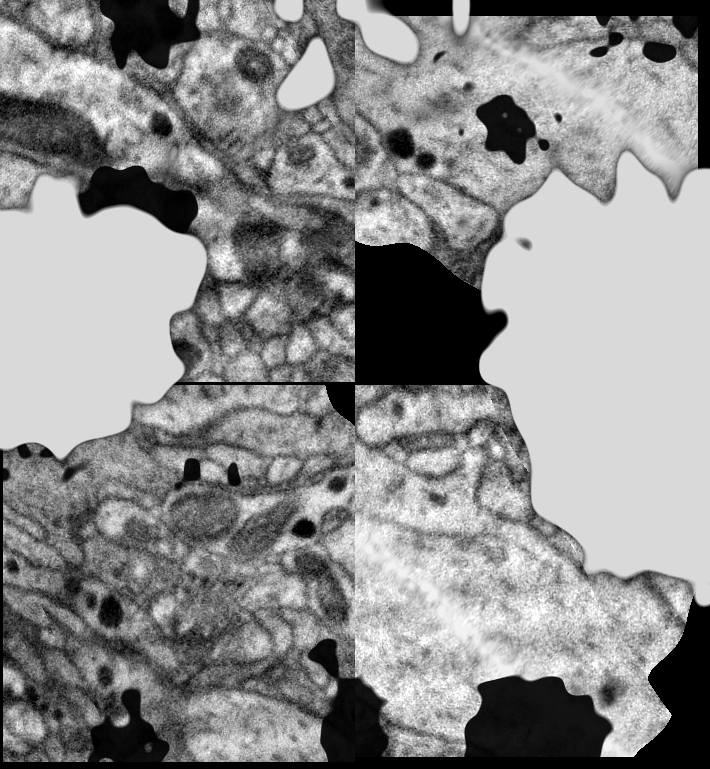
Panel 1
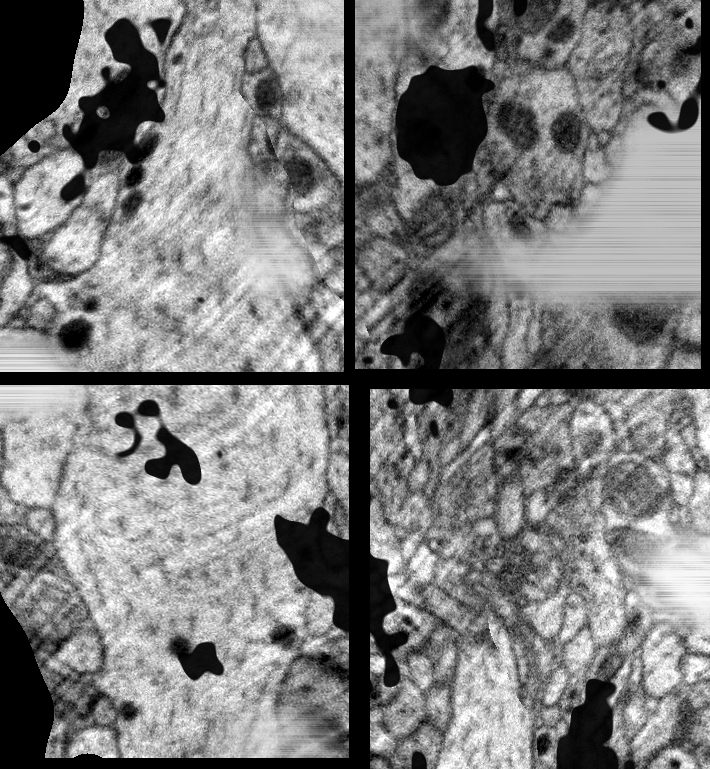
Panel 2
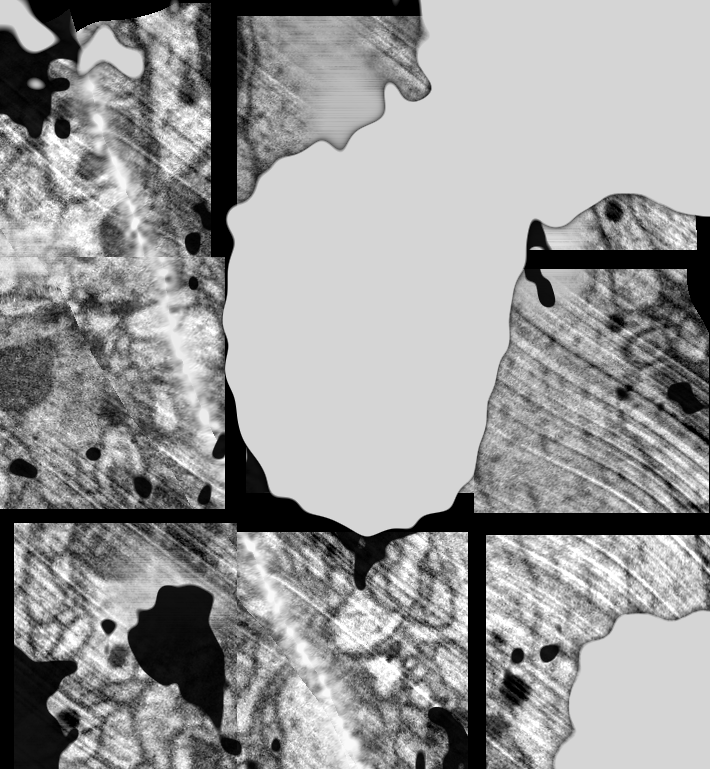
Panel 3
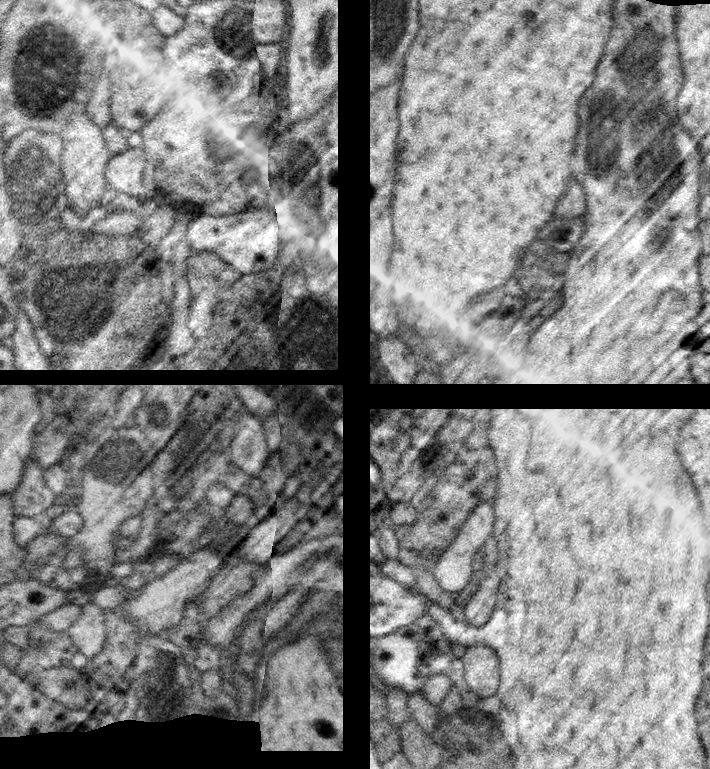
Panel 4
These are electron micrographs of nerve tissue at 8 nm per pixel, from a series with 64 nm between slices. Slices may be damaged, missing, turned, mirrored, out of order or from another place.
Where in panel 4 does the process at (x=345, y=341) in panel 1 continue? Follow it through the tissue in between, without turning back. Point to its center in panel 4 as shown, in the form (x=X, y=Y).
(x=410, y=473)

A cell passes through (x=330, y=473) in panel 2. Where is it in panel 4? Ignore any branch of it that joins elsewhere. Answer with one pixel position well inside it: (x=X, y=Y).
(x=453, y=570)

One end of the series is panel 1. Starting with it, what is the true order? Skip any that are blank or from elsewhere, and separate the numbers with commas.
1, 2, 3, 4

